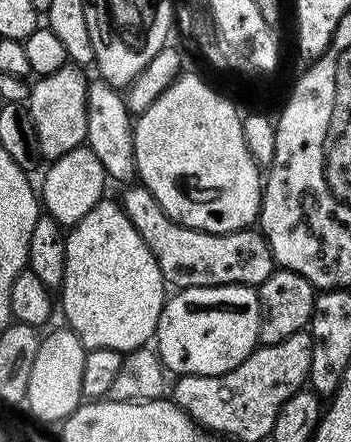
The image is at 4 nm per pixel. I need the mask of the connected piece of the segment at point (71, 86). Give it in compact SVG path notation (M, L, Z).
M67 64L56 72L43 74L30 87L30 115L36 128L38 153L43 159L53 160L72 152L86 140L88 116L86 115L86 87L88 77L81 65Z

